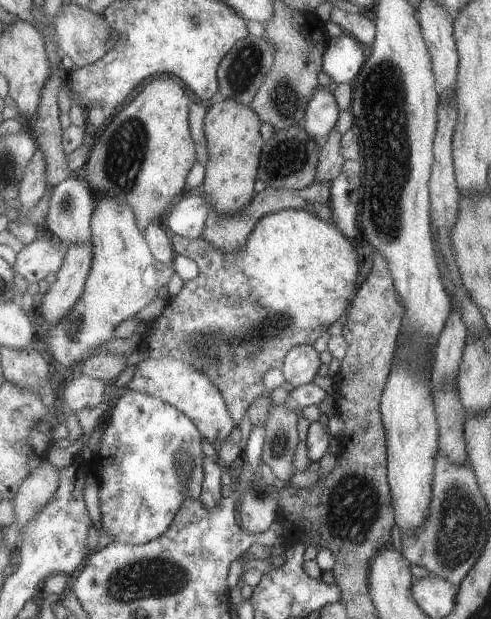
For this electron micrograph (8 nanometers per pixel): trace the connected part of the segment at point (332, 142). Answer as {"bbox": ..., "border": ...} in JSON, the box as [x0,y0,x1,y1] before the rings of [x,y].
{"bbox":[314,127,343,184],"border":[[[334,127],[327,138],[320,143],[321,150],[318,154],[314,184],[332,182],[340,172],[343,163],[342,154],[340,154],[340,138],[340,132]]]}

